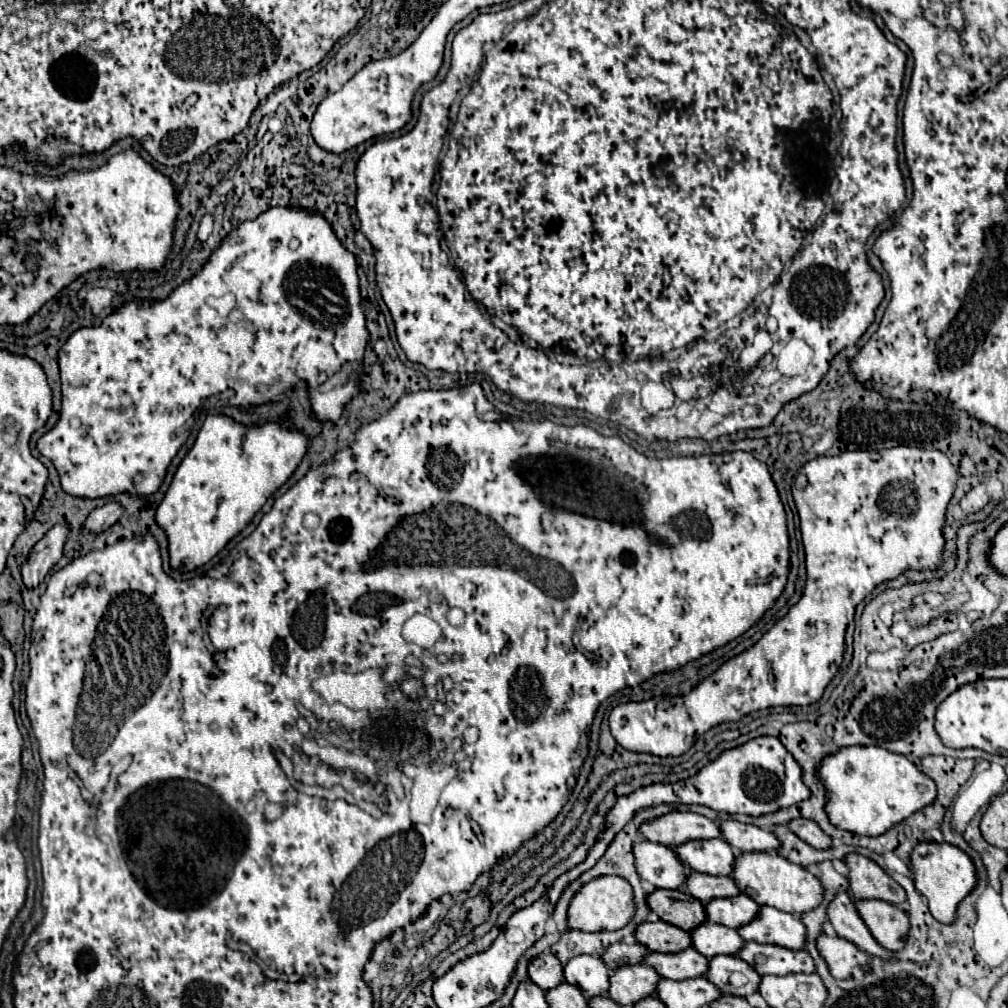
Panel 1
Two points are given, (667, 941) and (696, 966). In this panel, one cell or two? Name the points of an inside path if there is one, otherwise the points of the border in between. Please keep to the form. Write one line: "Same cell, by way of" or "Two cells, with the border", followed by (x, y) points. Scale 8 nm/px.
Two cells, with the border (649, 952), (657, 951), (660, 953), (678, 953), (678, 951), (683, 951), (684, 949), (688, 949), (688, 947), (692, 946)

